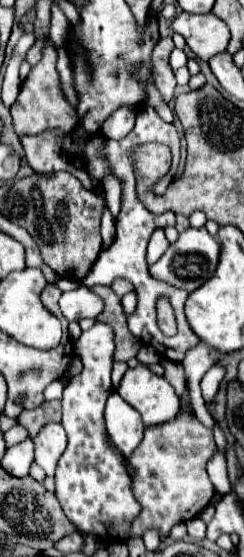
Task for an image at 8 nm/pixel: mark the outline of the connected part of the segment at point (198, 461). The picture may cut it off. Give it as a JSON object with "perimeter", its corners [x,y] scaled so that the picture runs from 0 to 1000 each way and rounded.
{"perimeter":[[[738,743],[730,754],[664,761],[664,768],[598,768],[574,801],[525,822],[533,837],[557,844],[541,855],[549,890],[582,905],[566,934],[549,934],[541,962],[582,962],[607,948],[648,948],[664,966],[689,962],[721,937],[762,937],[828,912],[844,912],[877,894],[877,873],[844,851],[844,829],[885,811],[869,776],[836,768],[803,750]]]}

